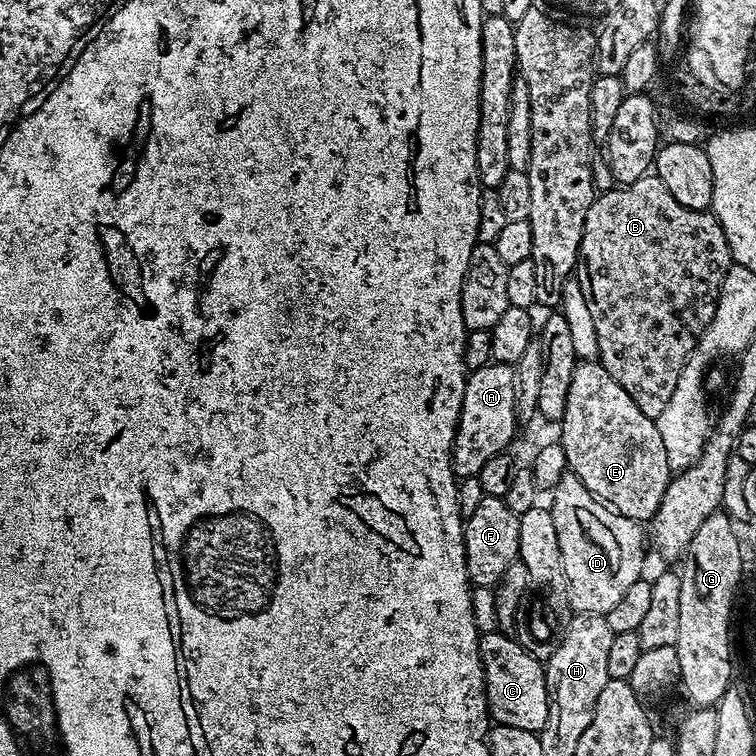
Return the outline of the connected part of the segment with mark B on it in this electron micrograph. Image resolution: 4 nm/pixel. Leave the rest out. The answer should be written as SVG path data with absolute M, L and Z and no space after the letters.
M645 174L642 178L638 178L638 182L613 186L608 192L599 193L592 201L590 210L586 214L586 226L580 243L580 259L574 276L579 280L586 296L586 303L590 306L595 333L598 334L600 364L608 371L610 378L614 378L614 382L618 382L618 386L622 386L622 390L626 390L626 394L630 394L630 398L634 398L634 406L638 406L638 410L642 410L642 414L646 414L646 418L655 421L658 414L662 414L662 410L666 410L667 404L670 403L670 398L674 394L674 386L678 386L678 378L682 374L686 362L692 357L692 351L696 349L696 344L714 318L714 310L718 306L720 297L720 287L733 263L732 251L726 242L726 234L716 215L711 210L699 212L682 206L682 202L677 202L674 199L674 194L670 194L670 190L666 190L666 186L662 186L662 182L655 174Z

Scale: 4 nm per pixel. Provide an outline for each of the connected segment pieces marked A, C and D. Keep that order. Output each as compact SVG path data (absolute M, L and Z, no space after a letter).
M489 362L473 368L464 382L464 397L456 437L452 443L452 469L457 477L479 476L494 454L505 451L516 436L516 374L511 364Z
M499 630L481 635L480 657L491 719L496 724L518 726L518 730L539 734L546 726L548 717L549 691L544 677L544 664L534 659L519 640Z
M565 472L550 490L552 504L550 511L554 518L554 530L558 530L558 550L562 550L563 583L568 583L566 603L573 613L598 612L606 613L626 594L626 589L634 586L642 578L640 572L644 568L644 544L646 548L646 532L639 523L622 514L613 512L607 504L603 504L573 472Z

